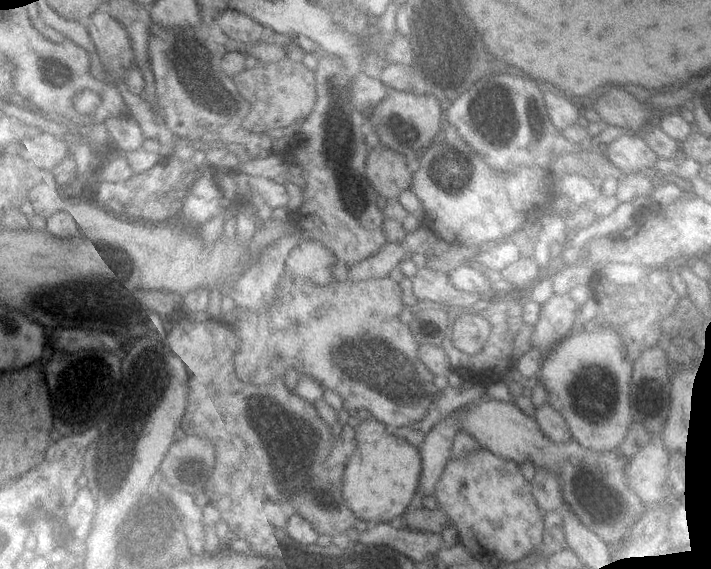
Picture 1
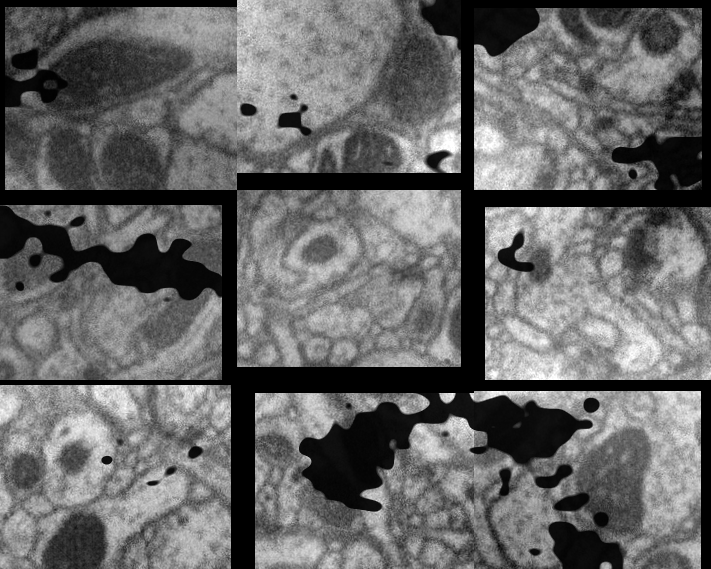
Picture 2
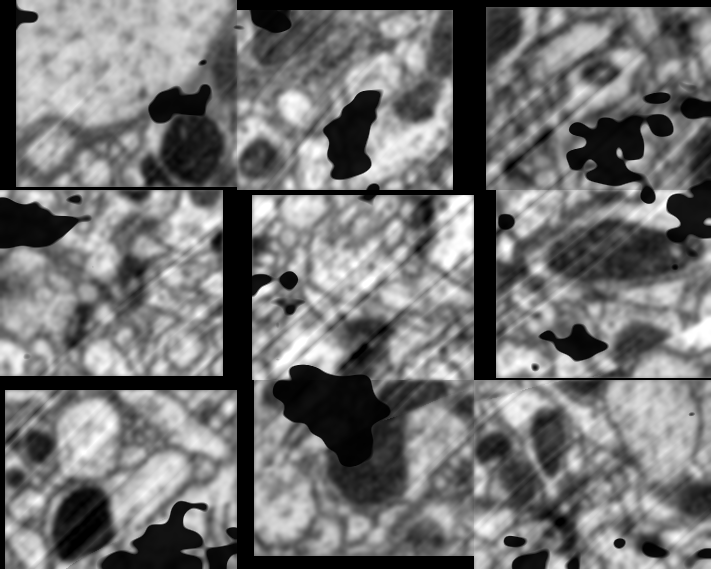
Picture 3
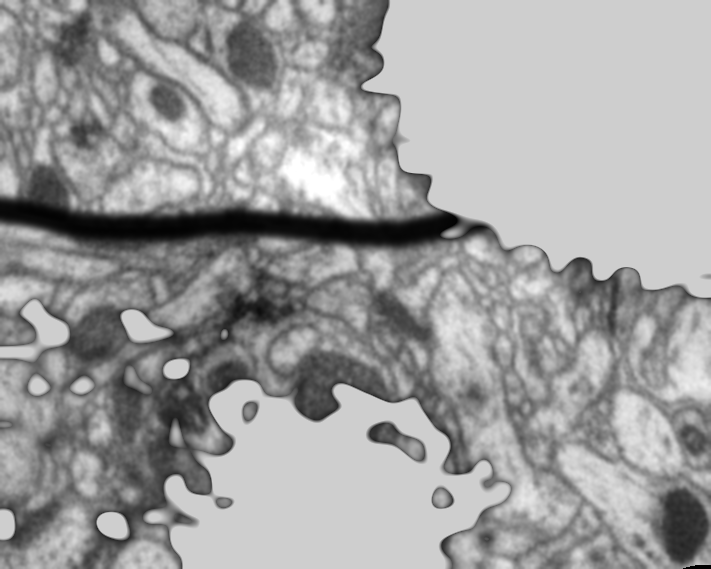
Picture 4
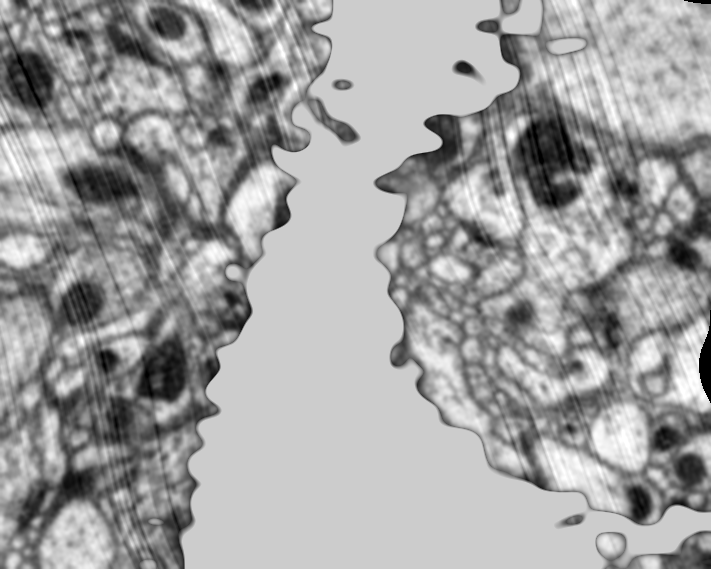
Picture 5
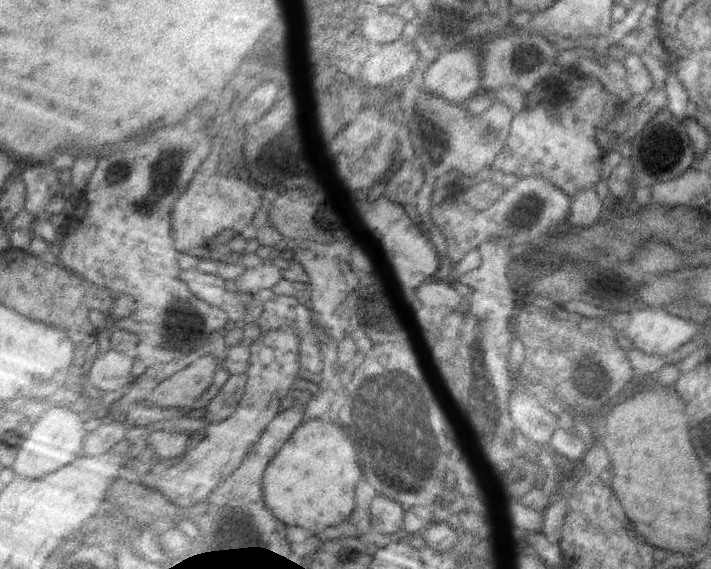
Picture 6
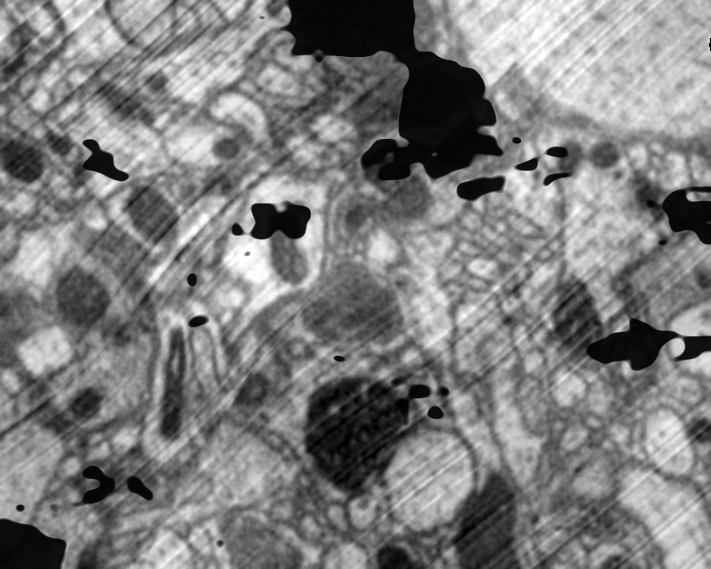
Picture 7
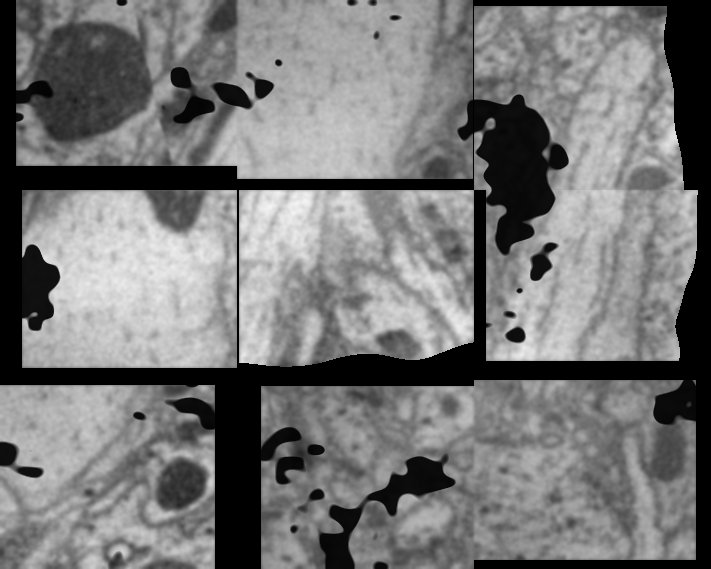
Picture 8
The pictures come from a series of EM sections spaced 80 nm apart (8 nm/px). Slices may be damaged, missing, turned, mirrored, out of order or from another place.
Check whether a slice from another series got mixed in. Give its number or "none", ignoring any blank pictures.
8

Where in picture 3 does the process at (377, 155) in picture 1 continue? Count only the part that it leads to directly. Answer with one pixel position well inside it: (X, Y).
(303, 208)

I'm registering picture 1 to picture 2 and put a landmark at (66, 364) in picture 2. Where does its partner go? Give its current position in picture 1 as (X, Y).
(325, 122)

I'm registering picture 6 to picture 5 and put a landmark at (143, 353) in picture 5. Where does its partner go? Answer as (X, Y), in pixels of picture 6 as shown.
(506, 408)

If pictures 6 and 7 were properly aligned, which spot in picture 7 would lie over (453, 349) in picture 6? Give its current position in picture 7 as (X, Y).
(196, 377)

